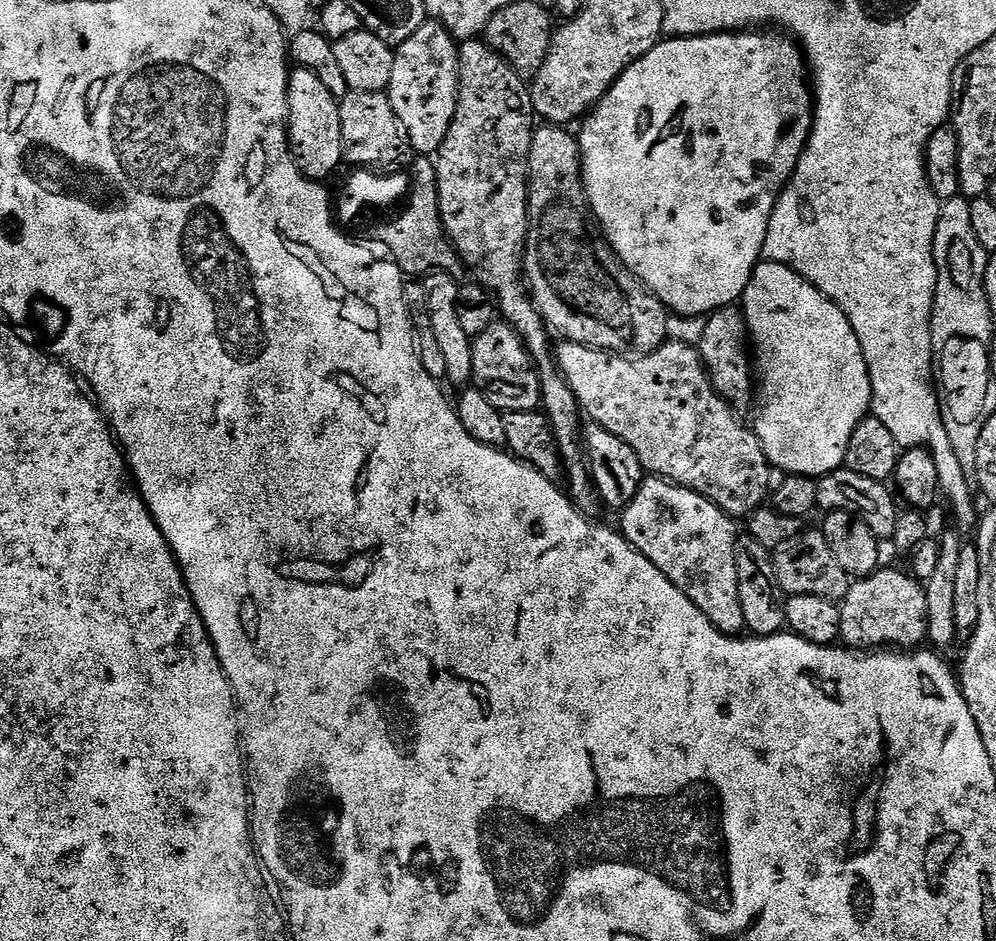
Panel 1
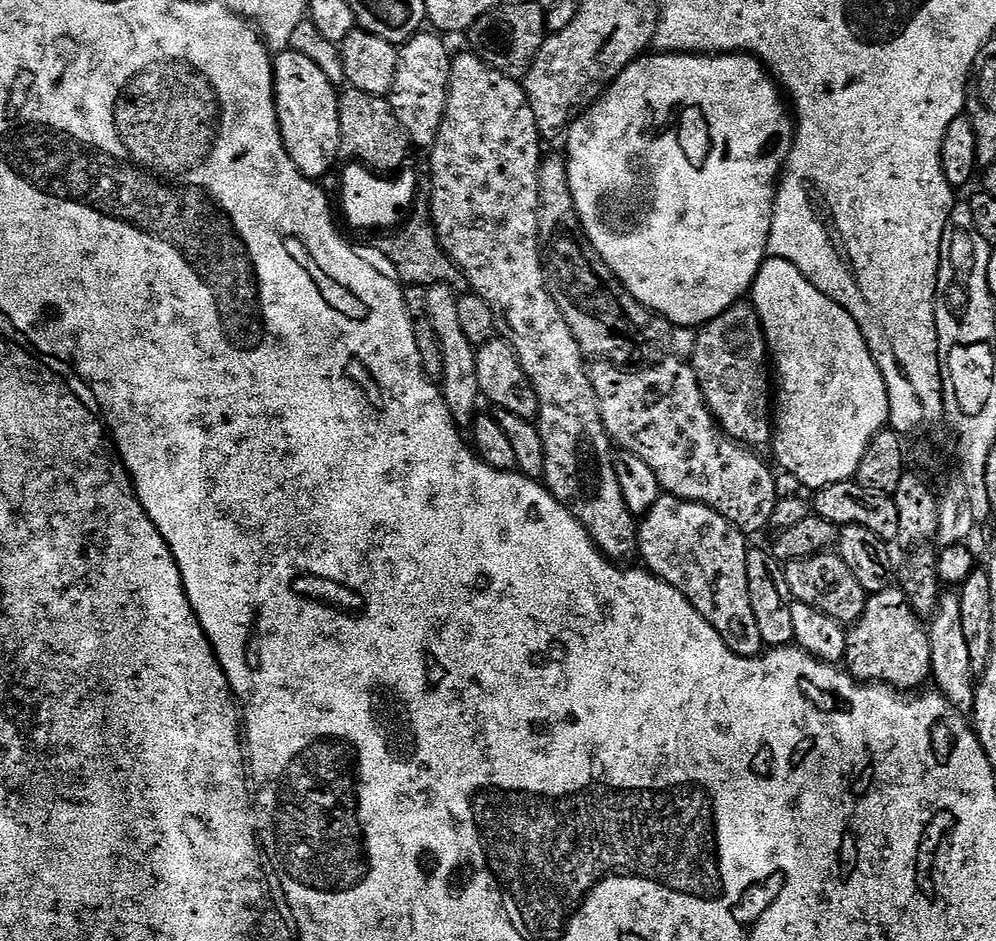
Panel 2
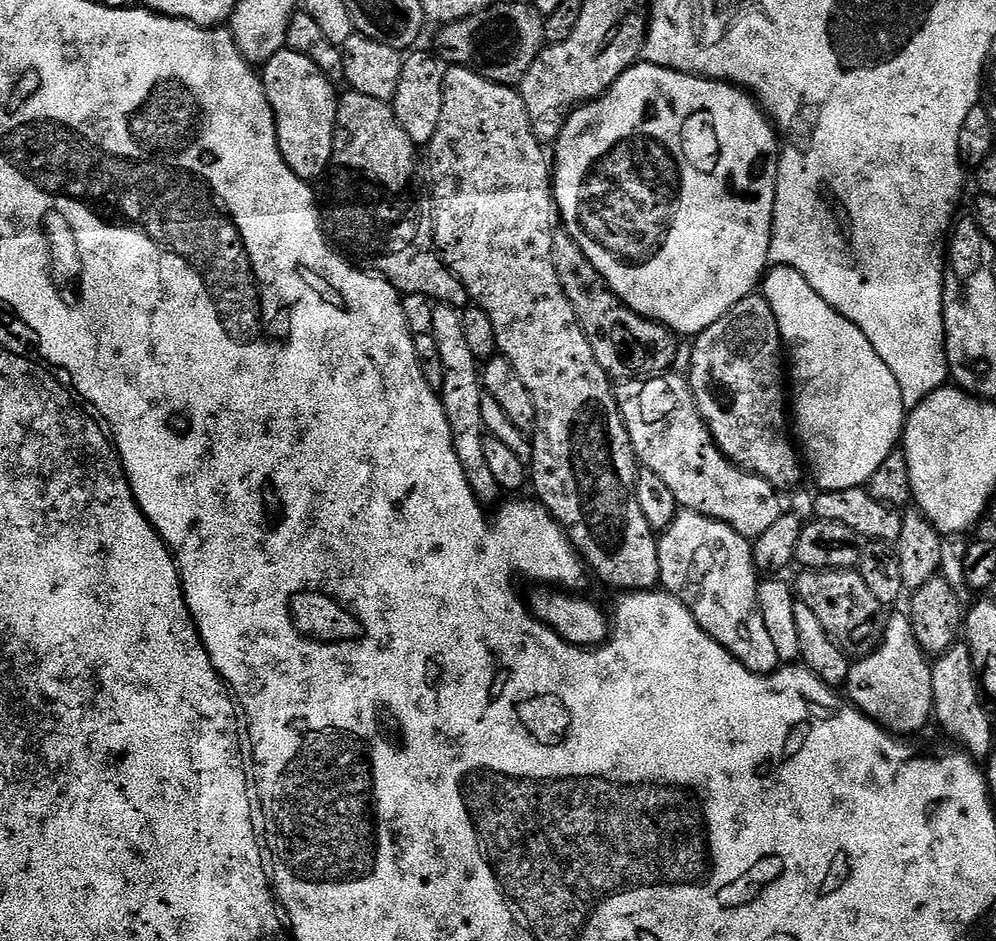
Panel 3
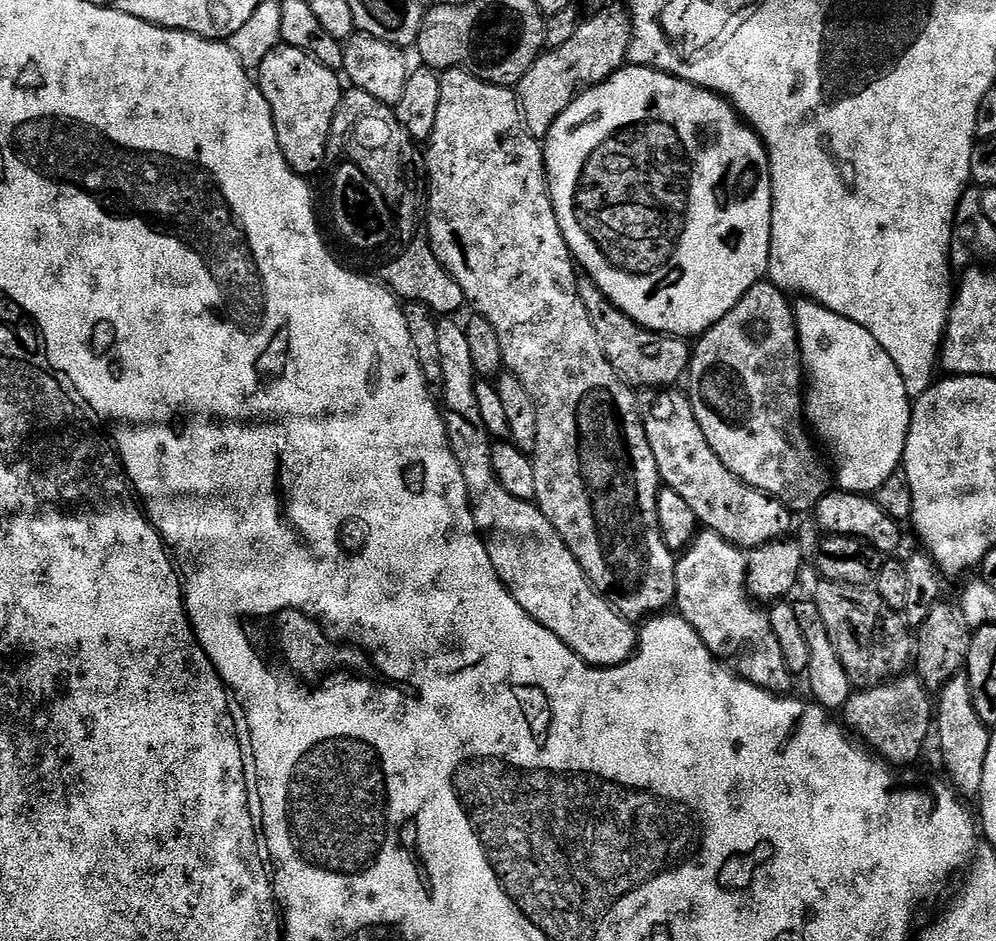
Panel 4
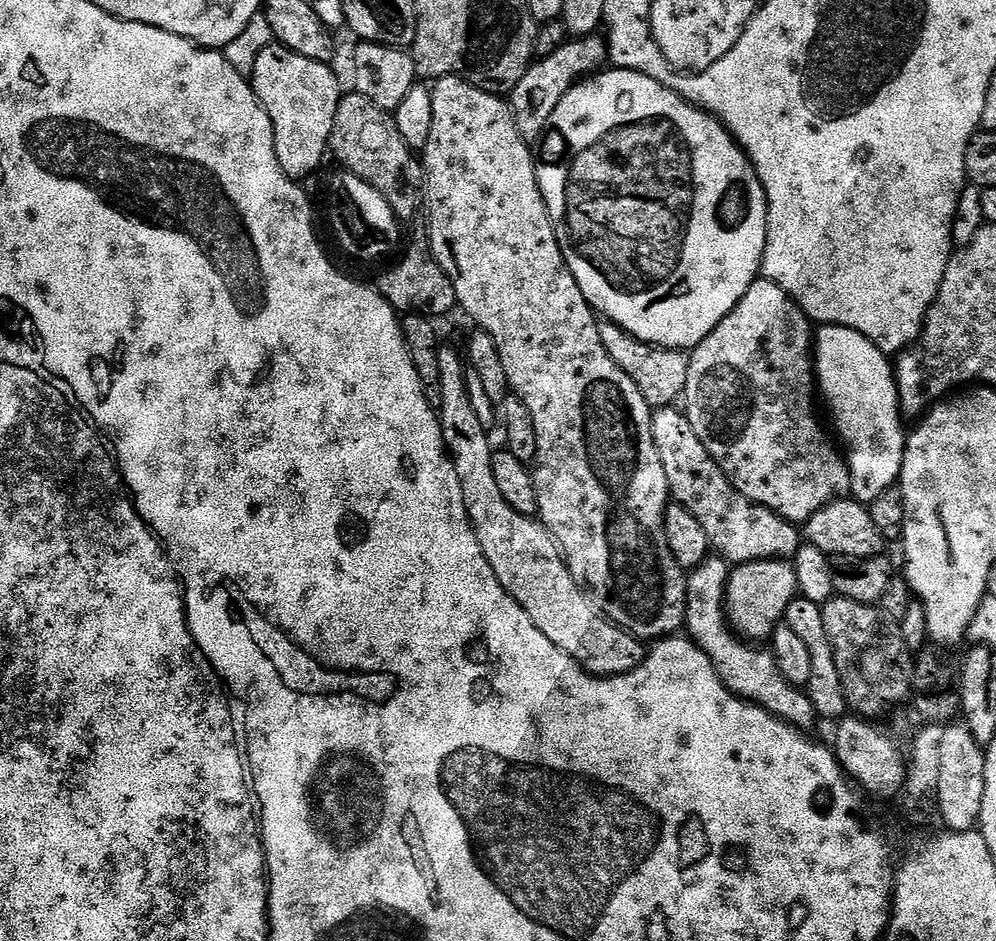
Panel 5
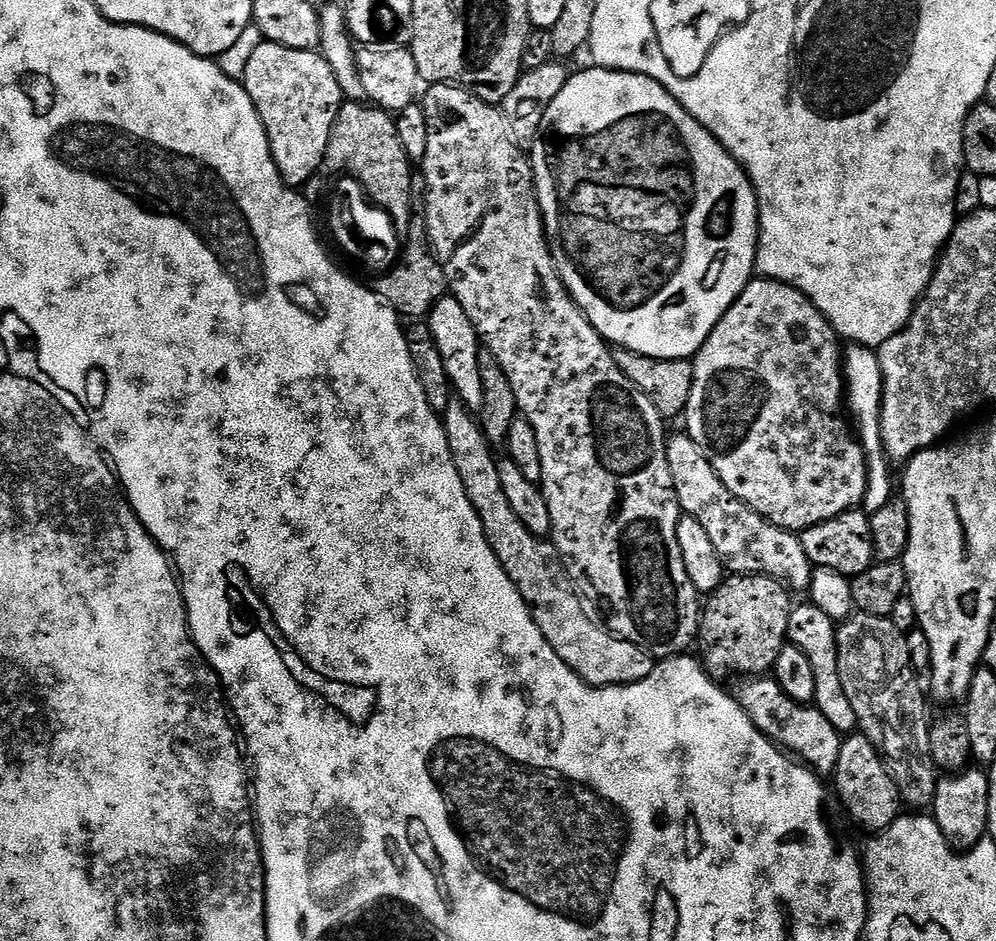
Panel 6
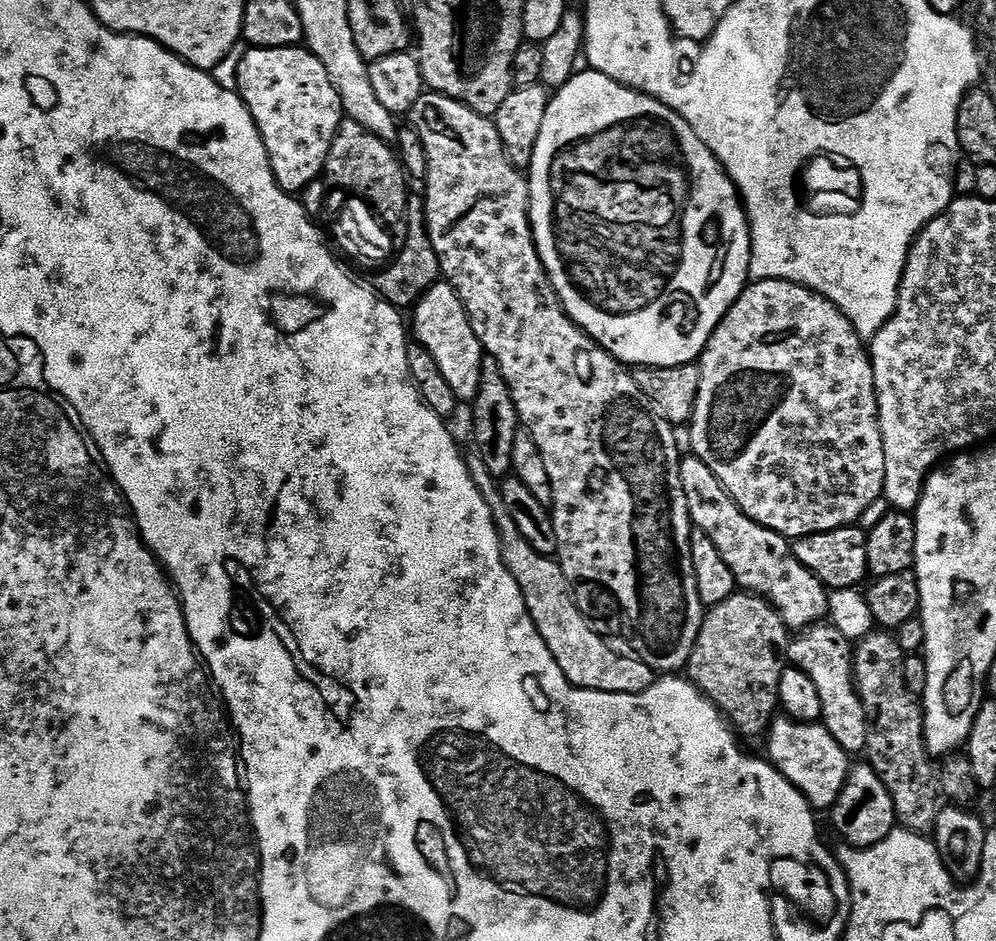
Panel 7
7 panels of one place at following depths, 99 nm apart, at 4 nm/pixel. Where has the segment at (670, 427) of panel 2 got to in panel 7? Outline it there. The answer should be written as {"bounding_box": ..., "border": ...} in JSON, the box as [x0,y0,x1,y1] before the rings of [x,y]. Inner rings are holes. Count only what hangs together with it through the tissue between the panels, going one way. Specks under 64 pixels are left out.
{"bounding_box":[680,454,829,630],"border":[[[695,454],[685,455],[681,459],[680,477],[693,529],[705,532],[710,542],[718,546],[722,562],[730,566],[730,574],[734,574],[737,585],[743,591],[767,600],[790,630],[811,628],[828,616],[829,593],[824,583],[796,560],[788,537],[779,536],[774,530],[766,530],[766,526],[758,526],[758,522],[750,519],[728,497],[718,478],[714,478],[710,466],[706,466],[706,462],[699,460]]]}

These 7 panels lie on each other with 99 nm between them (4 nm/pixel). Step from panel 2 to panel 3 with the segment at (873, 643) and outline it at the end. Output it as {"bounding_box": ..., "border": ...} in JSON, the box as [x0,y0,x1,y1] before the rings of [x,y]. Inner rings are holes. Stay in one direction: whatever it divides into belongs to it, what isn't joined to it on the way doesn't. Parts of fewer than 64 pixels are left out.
{"bounding_box":[847,615,933,738],"border":[[[907,615],[887,617],[880,645],[849,667],[847,699],[864,715],[900,738],[912,738],[933,719],[932,664],[920,648]]]}

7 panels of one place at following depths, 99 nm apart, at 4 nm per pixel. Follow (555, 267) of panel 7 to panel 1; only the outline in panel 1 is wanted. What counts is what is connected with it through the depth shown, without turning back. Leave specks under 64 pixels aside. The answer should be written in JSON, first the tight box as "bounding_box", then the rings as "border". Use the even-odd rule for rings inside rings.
{"bounding_box":[578,30,814,318],"border":[[[741,30],[739,32],[715,32],[712,36],[682,36],[679,38],[664,38],[656,44],[641,60],[636,60],[632,65],[612,83],[612,89],[608,91],[599,104],[588,113],[583,121],[584,129],[578,132],[580,141],[580,165],[584,167],[584,189],[588,195],[588,204],[592,207],[595,223],[600,225],[600,231],[604,233],[605,240],[615,252],[617,258],[634,273],[654,295],[664,303],[669,313],[689,318],[704,318],[709,314],[717,312],[720,308],[735,305],[743,297],[746,286],[754,274],[757,264],[761,263],[764,254],[764,243],[766,242],[766,230],[770,226],[770,218],[774,206],[778,202],[780,192],[784,189],[794,170],[798,166],[800,156],[808,144],[812,133],[812,122],[814,119],[814,96],[810,91],[810,80],[806,75],[806,61],[799,44],[791,35],[781,34],[776,30]]]}

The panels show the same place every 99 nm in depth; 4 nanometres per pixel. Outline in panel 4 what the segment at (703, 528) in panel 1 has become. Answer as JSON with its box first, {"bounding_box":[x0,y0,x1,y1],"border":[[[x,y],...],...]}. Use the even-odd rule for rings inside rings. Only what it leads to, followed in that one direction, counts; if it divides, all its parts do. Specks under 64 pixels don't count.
{"bounding_box":[675,530,794,694],"border":[[[704,530],[692,540],[692,545],[679,553],[676,562],[676,602],[675,611],[692,627],[694,634],[712,651],[721,662],[727,662],[737,676],[759,688],[777,694],[788,694],[793,690],[794,674],[786,666],[786,657],[778,643],[774,630],[770,630],[770,618],[763,607],[758,606],[748,594],[748,558],[726,538]]]}

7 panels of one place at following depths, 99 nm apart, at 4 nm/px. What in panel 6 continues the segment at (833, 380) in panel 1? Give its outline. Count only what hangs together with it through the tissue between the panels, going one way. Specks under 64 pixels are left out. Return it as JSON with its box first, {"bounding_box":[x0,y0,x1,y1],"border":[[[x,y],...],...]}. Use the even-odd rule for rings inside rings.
{"bounding_box":[842,346,894,514],"border":[[[852,346],[843,353],[842,367],[846,385],[846,408],[854,421],[854,431],[864,448],[864,455],[868,458],[868,485],[862,508],[863,511],[871,514],[882,510],[882,506],[886,506],[886,502],[894,498],[894,492],[892,492],[893,465],[884,453],[882,430],[880,429],[880,411],[884,409],[884,383],[882,382],[880,358],[871,348]]]}

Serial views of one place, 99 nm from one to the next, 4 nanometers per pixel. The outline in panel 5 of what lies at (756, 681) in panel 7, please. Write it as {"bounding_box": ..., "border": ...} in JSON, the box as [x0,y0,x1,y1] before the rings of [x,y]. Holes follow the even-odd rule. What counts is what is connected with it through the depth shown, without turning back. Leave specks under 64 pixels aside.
{"bounding_box":[726,560,798,642],"border":[[[755,560],[752,564],[740,564],[731,569],[726,593],[726,611],[728,622],[737,636],[748,642],[768,642],[783,621],[786,610],[792,600],[798,596],[798,578],[796,569],[786,560]]]}

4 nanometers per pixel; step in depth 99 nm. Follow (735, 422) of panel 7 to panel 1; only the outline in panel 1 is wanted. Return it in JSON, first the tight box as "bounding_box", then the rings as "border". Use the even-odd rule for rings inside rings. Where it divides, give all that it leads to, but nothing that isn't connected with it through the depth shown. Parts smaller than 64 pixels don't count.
{"bounding_box":[698,307,754,410],"border":[[[739,307],[720,308],[707,317],[706,334],[698,345],[700,357],[717,394],[737,410],[754,400],[754,368],[750,363],[750,337],[744,313]]]}

